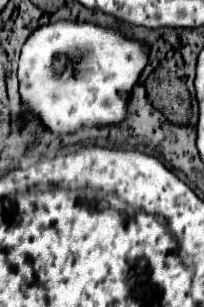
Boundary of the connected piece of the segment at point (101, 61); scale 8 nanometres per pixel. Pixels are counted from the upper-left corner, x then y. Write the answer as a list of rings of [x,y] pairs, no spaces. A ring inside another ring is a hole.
[[[57,20],[39,26],[27,38],[19,58],[19,94],[25,112],[35,114],[45,130],[57,136],[75,134],[81,128],[109,128],[119,126],[129,116],[129,94],[137,86],[141,72],[149,64],[149,44],[137,38],[125,38],[119,30],[103,28],[89,22]]]

